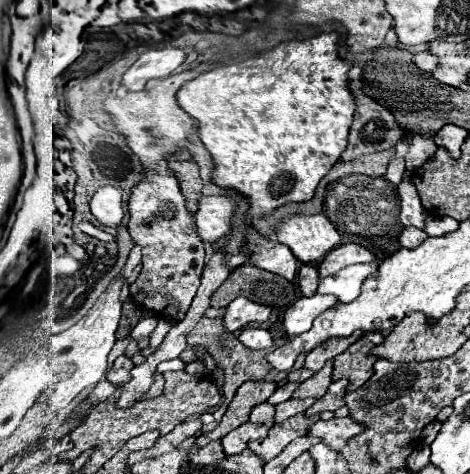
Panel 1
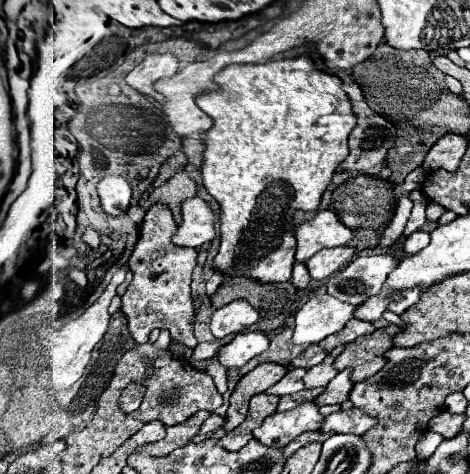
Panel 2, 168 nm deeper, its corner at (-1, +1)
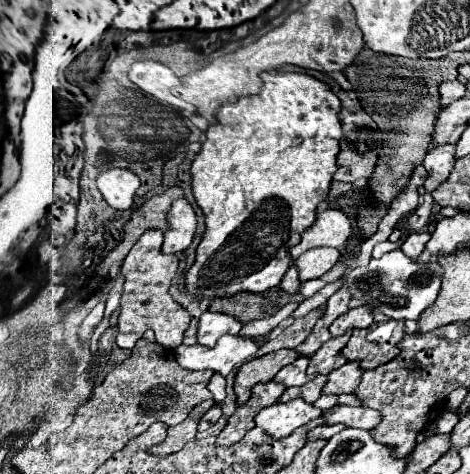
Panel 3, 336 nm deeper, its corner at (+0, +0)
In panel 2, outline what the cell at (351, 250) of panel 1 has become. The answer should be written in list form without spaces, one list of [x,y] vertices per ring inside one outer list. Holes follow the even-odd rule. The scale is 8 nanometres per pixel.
[[[338,246],[338,248],[322,248],[312,258],[306,260],[306,268],[314,280],[324,280],[338,272],[346,262],[350,262],[352,254],[356,250],[350,246]]]

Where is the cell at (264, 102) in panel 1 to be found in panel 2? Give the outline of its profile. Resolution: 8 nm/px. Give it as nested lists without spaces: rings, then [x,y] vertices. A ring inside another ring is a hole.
[[[298,56],[298,58],[290,58],[290,60],[270,60],[266,64],[232,64],[216,76],[216,82],[220,84],[218,92],[206,92],[206,94],[198,96],[198,106],[214,120],[212,130],[206,132],[204,162],[200,166],[204,188],[220,204],[220,248],[218,248],[218,254],[214,256],[212,268],[226,274],[226,276],[244,276],[244,278],[252,278],[256,282],[266,282],[266,284],[288,282],[292,276],[294,250],[296,250],[292,212],[296,212],[296,210],[314,212],[320,204],[324,190],[332,182],[332,176],[338,170],[340,162],[348,156],[348,144],[346,142],[348,142],[348,134],[356,122],[350,100],[346,98],[346,92],[342,90],[340,78],[320,72],[308,56]]]

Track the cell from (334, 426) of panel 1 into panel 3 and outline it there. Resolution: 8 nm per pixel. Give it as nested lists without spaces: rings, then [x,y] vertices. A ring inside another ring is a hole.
[[[333,407],[323,415],[325,425],[335,425],[343,423],[345,427],[357,427],[357,429],[367,429],[371,431],[379,421],[381,415],[375,409],[365,409],[365,407]]]

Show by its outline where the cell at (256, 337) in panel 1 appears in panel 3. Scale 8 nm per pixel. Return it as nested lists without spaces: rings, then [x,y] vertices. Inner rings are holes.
[[[223,335],[217,341],[217,345],[211,349],[201,345],[195,345],[195,347],[181,345],[175,349],[175,359],[183,369],[189,369],[189,371],[211,369],[227,377],[233,367],[253,359],[257,351],[259,351],[259,345],[255,339],[247,339],[241,335]]]

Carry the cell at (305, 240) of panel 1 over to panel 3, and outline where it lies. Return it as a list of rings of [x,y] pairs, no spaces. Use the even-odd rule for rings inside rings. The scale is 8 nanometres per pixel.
[[[339,209],[319,211],[315,223],[305,233],[301,233],[301,241],[295,247],[291,247],[291,257],[297,259],[301,253],[321,245],[341,249],[349,237],[351,237],[351,223],[343,211]]]

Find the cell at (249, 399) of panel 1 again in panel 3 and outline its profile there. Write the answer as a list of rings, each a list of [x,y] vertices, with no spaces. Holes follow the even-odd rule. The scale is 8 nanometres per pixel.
[[[281,349],[275,353],[269,353],[265,357],[257,357],[249,363],[245,363],[235,377],[235,395],[237,395],[237,405],[241,407],[241,403],[247,403],[247,399],[251,397],[251,387],[255,383],[267,383],[271,381],[277,371],[281,371],[281,367],[293,363],[299,357],[299,353],[291,351],[291,349]]]

